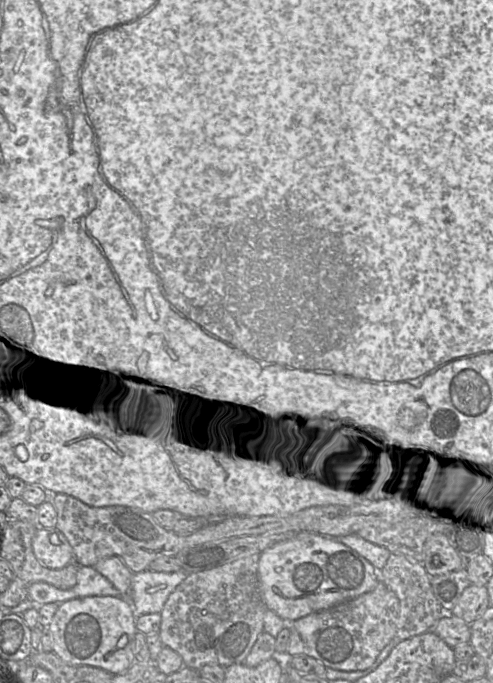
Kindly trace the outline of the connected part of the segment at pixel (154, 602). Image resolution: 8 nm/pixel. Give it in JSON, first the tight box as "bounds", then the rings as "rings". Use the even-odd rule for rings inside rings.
{"bounds":[130,568,189,615],"rings":[[[182,568],[172,573],[151,570],[133,573],[130,603],[136,615],[161,613],[169,595],[189,574]]]}

